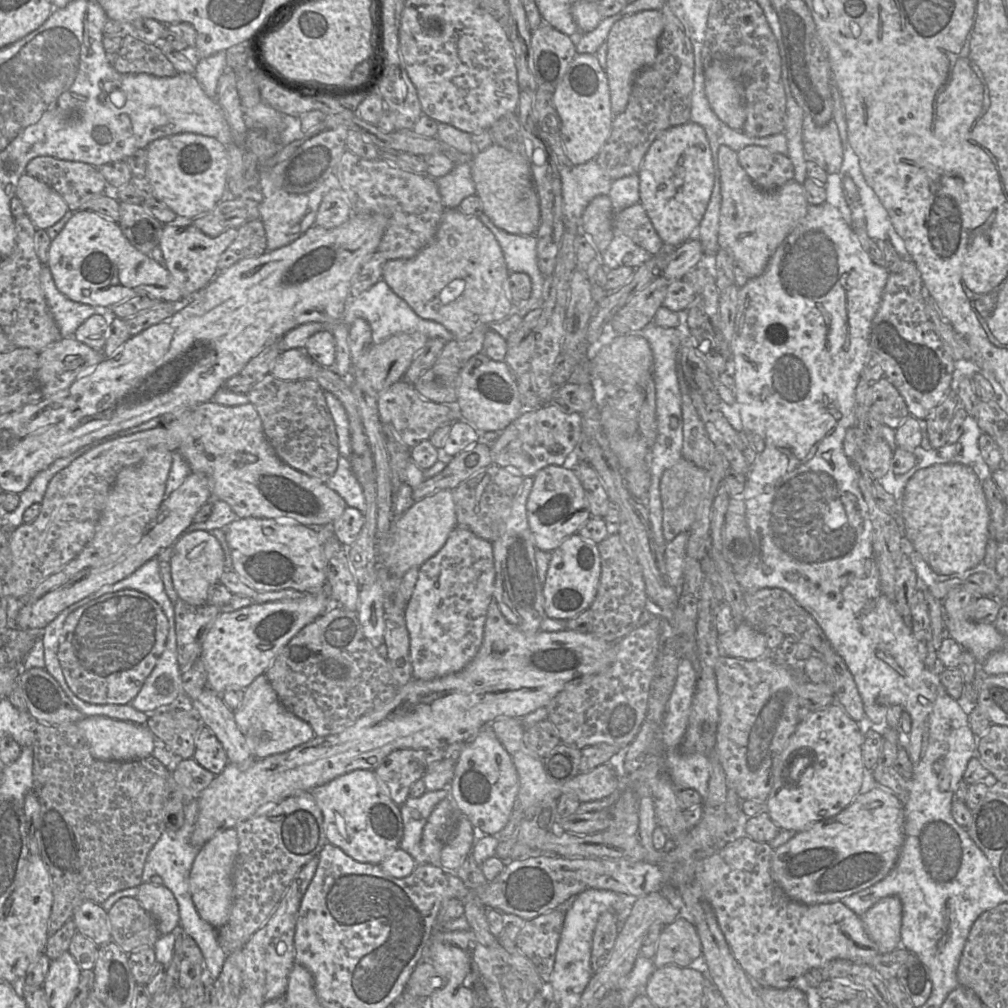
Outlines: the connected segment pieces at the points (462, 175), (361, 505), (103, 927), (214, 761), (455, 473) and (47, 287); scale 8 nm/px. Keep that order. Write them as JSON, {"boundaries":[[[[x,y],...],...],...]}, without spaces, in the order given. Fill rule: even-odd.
{"boundaries":[[[[470,160],[457,163],[448,174],[435,181],[445,209],[458,209],[464,198],[476,195]]],[[[339,456],[336,470],[325,484],[344,499],[347,507],[353,507],[364,515],[366,502],[363,489],[352,472],[349,458]]],[[[84,902],[78,906],[72,916],[77,933],[80,933],[97,946],[112,942],[108,912],[101,905]]],[[[205,726],[198,732],[193,759],[215,776],[221,774],[229,763],[223,746],[215,734]]],[[[483,443],[454,455],[438,474],[425,480],[412,490],[413,501],[418,501],[439,490],[453,490],[470,476],[492,464],[490,447]]],[[[42,264],[40,281],[49,311],[59,328],[61,338],[73,336],[76,329],[96,313],[94,307],[70,300],[62,294],[57,289],[47,265]]]]}

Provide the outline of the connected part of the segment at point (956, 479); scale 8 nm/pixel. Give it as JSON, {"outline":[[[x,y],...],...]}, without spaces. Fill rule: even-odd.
{"outline":[[[944,463],[917,471],[906,485],[902,514],[904,534],[935,573],[962,573],[984,560],[990,514],[981,481],[969,466]]]}

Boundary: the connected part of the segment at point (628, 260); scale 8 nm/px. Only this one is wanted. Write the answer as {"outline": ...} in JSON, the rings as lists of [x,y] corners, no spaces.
{"outline":[[[614,235],[606,250],[600,252],[601,261],[607,269],[622,266],[638,268],[649,261],[654,255],[635,244],[628,236]]]}

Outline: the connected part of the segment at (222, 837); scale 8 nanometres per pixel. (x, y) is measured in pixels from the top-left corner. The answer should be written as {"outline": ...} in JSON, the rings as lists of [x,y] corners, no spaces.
{"outline":[[[235,829],[222,831],[210,839],[197,854],[190,872],[190,892],[200,917],[218,930],[229,919],[232,905],[232,870],[238,852]]]}

